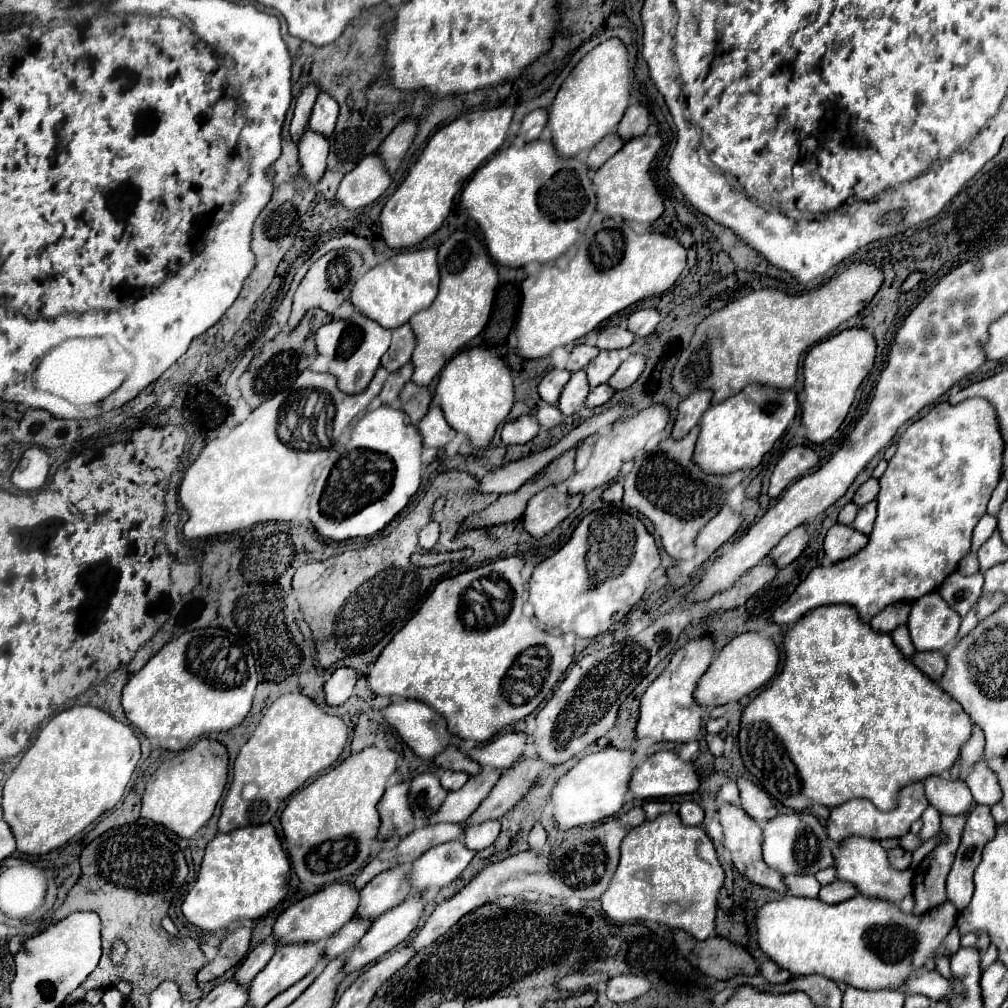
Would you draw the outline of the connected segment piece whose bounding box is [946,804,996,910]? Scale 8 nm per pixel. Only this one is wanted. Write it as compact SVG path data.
M978 804L972 808L946 884L948 900L956 906L956 910L964 910L972 900L972 894L974 894L972 874L980 864L984 844L988 844L996 834L994 826L996 824L990 814L990 806Z

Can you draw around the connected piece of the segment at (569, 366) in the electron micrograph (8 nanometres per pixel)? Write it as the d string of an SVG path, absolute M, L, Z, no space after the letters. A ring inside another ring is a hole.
M578 344L578 346L574 346L574 350L572 350L572 354L570 354L568 362L566 362L566 370L576 372L576 370L586 368L586 366L590 364L590 360L598 356L598 352L600 352L600 350L598 350L596 346L588 346L588 344Z

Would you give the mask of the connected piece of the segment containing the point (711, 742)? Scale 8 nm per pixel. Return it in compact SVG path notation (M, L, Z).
M706 734L704 738L706 738L706 742L708 742L708 750L710 750L714 756L720 756L722 750L724 750L724 742L722 742L722 738L716 736L716 734Z

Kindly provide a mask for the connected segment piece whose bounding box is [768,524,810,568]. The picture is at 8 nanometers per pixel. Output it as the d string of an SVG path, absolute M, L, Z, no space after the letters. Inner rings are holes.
M802 524L796 530L792 530L784 540L780 540L780 544L768 556L776 556L776 560L780 560L780 568L784 568L806 550L808 542L808 524Z

